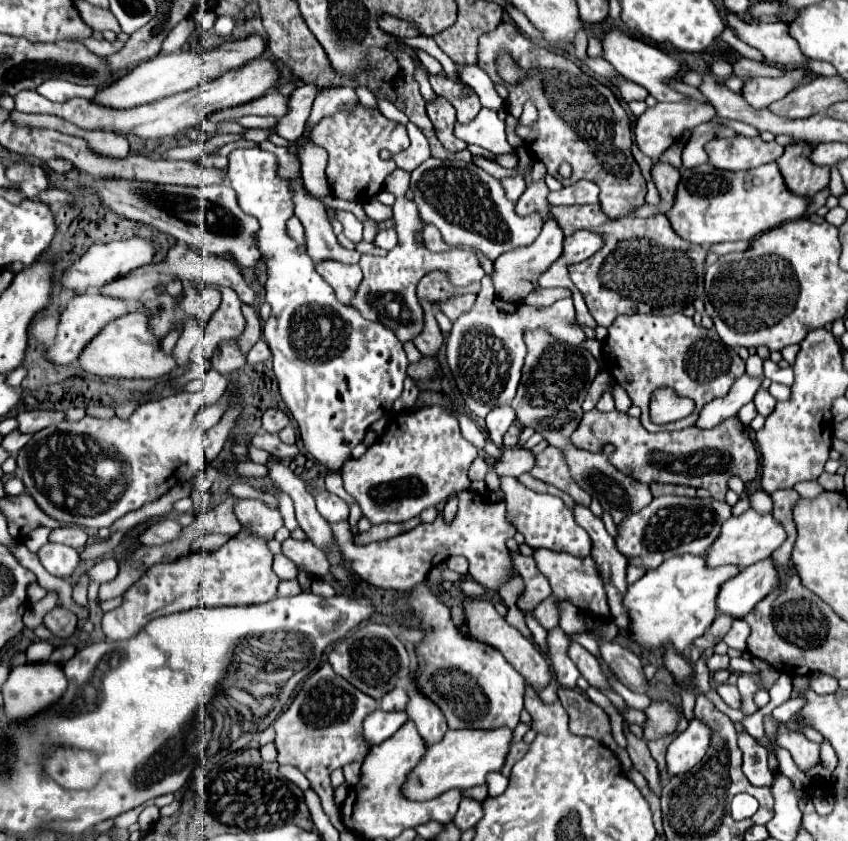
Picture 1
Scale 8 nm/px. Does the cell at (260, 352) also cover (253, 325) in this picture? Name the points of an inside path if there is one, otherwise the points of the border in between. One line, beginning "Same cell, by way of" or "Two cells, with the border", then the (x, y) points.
Two cells, with the border (246, 354), (253, 348), (253, 345), (255, 345), (255, 343), (257, 343), (259, 339), (263, 338)

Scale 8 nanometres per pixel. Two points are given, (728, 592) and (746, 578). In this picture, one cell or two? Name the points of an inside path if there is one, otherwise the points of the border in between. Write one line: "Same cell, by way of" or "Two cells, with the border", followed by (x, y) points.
Same cell, by way of (737, 587)

